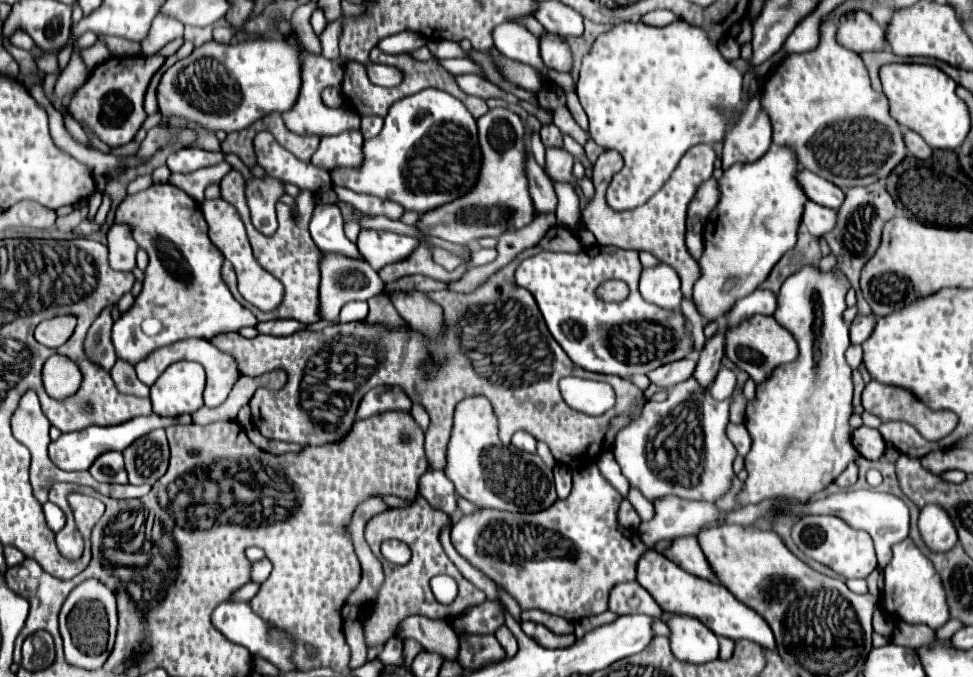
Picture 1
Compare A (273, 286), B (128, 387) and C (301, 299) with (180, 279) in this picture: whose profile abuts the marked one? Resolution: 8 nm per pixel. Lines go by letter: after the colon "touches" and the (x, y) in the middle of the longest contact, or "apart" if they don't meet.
A: touches (208, 234)
B: touches (120, 359)
C: touches (233, 295)

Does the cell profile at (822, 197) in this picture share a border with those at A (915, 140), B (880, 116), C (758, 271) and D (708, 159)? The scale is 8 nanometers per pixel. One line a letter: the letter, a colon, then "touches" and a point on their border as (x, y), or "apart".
A: apart
B: touches (821, 177)
C: touches (801, 185)
D: apart

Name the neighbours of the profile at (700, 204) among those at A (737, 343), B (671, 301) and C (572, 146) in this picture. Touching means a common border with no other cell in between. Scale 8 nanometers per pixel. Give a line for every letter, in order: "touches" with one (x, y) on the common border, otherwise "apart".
A: apart
B: apart
C: apart

